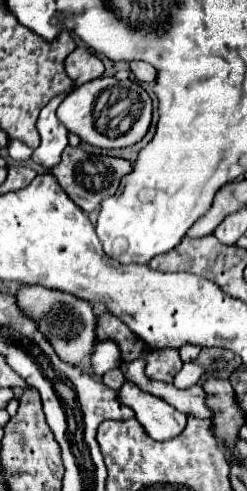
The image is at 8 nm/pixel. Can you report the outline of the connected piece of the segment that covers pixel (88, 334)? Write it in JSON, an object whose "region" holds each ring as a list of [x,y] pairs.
{"region":[[[34,286],[20,288],[16,300],[18,306],[22,306],[22,310],[34,316],[40,332],[50,340],[50,344],[54,344],[54,350],[62,360],[74,366],[80,366],[80,362],[90,360],[94,352],[94,312],[88,302],[78,300],[76,296],[70,296],[66,292],[50,292],[46,288]]]}

